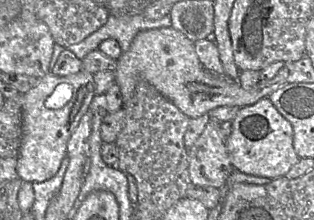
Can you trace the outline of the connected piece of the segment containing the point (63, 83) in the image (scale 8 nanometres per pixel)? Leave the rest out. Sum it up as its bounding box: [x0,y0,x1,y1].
[16,70,95,182]

